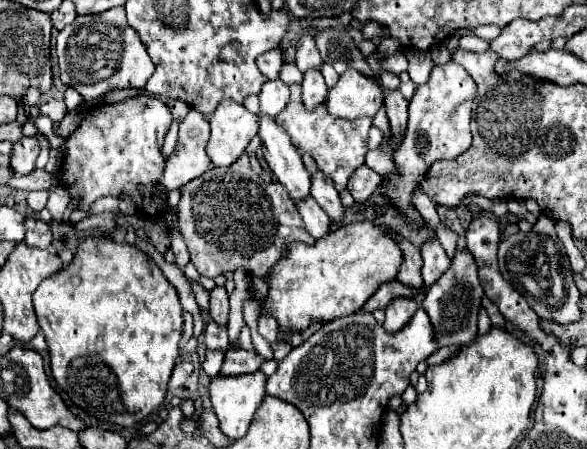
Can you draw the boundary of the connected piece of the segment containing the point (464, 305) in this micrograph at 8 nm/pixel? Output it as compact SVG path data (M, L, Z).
M456 249L450 269L444 273L444 277L440 277L440 281L436 281L436 285L428 287L422 299L422 307L428 311L432 319L434 337L440 345L452 345L452 343L470 345L476 339L476 321L478 321L482 297L484 297L484 289L478 279L476 259L468 249Z

